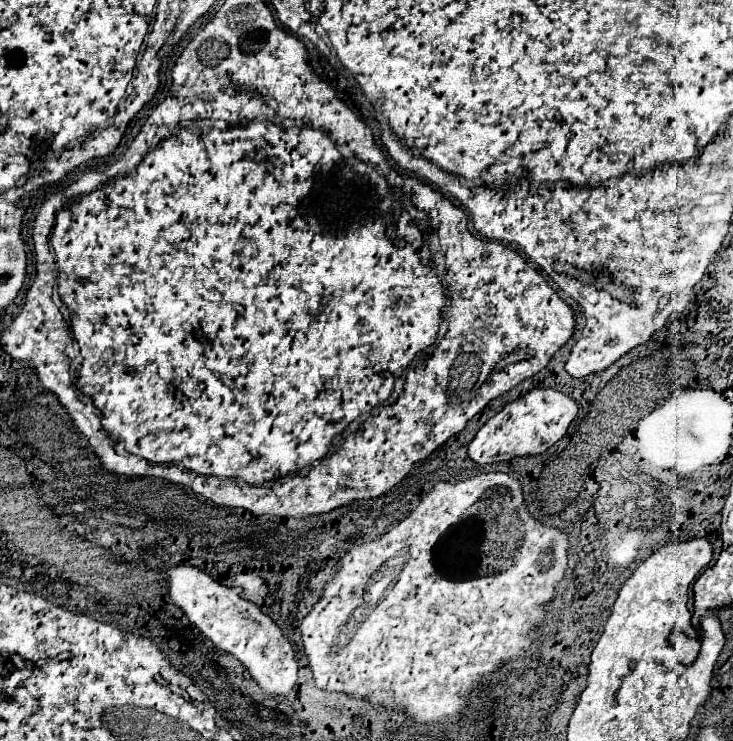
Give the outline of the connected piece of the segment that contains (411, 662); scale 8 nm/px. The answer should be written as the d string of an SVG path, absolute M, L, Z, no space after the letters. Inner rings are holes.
M492 471L492 473L470 477L456 485L443 481L437 482L430 492L420 498L419 505L400 525L392 527L380 539L374 539L364 545L354 545L338 561L338 571L334 579L326 585L324 597L314 605L314 609L306 615L300 627L304 649L310 659L316 685L326 691L362 695L362 697L368 697L372 703L382 703L386 707L400 709L412 715L416 723L444 723L462 715L472 687L476 687L488 673L498 669L502 663L506 663L514 655L522 655L530 647L528 633L532 631L534 625L546 619L544 605L552 601L554 587L564 577L566 561L568 561L566 549L568 549L568 535L564 535L560 529L544 527L528 515L528 509L524 507L522 487L514 477ZM390 559L398 559L398 561L394 565L386 565Z

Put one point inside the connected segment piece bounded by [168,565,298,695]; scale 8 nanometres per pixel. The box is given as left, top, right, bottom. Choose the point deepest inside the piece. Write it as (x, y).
(234, 625)

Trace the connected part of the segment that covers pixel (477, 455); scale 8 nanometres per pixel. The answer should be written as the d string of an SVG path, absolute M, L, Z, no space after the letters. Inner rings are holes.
M532 389L524 397L508 403L498 415L488 419L468 445L468 457L476 465L510 461L514 457L540 455L562 439L578 413L578 405L568 395L554 389Z

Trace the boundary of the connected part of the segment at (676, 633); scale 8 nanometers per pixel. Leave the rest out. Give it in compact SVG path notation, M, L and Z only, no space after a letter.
M674 629L670 635L670 643L676 647L678 657L684 665L690 665L692 661L696 661L698 651L700 651L700 641L686 637L684 631L680 631L680 629Z

